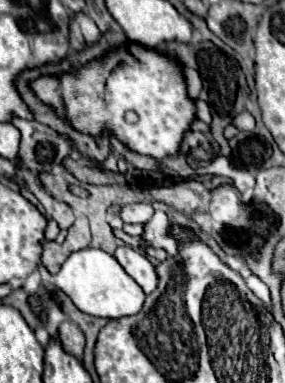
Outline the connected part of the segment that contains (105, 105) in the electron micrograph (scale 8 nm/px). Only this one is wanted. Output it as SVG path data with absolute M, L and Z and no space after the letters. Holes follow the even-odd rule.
M126 42L120 50L82 68L76 76L42 76L32 88L42 102L54 106L80 132L90 136L114 132L132 150L154 158L174 156L180 148L182 134L196 118L194 102L186 96L180 64L134 42ZM128 110L136 112L136 122L126 120Z

